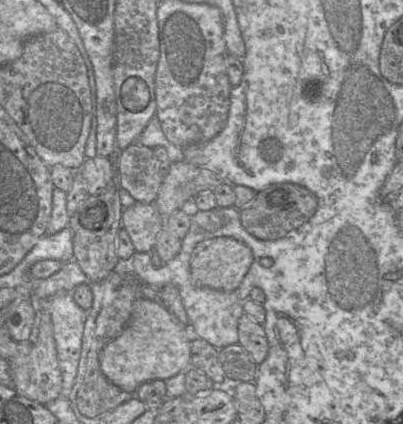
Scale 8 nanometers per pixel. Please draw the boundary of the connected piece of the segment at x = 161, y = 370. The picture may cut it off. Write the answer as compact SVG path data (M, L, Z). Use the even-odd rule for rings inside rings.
M137 298L128 325L101 351L100 368L106 378L124 391L136 393L147 381L166 380L190 367L191 331L160 302Z

